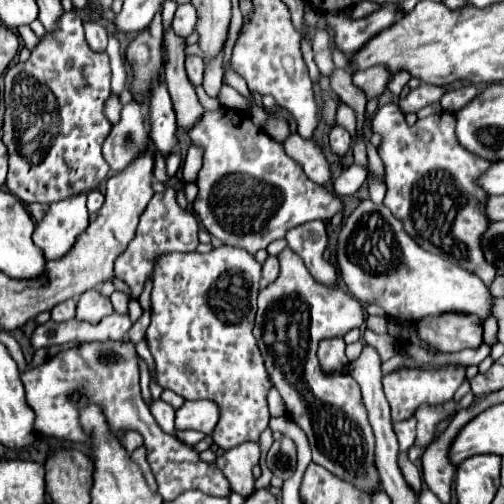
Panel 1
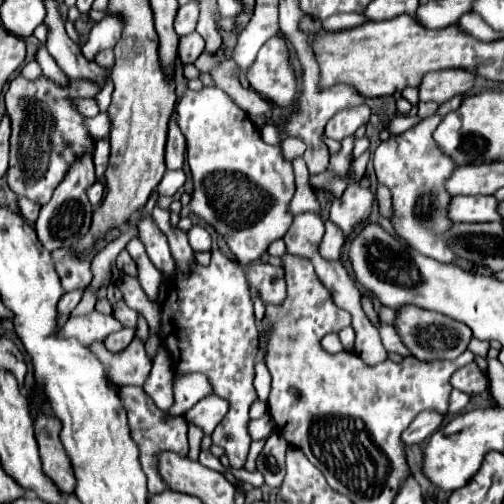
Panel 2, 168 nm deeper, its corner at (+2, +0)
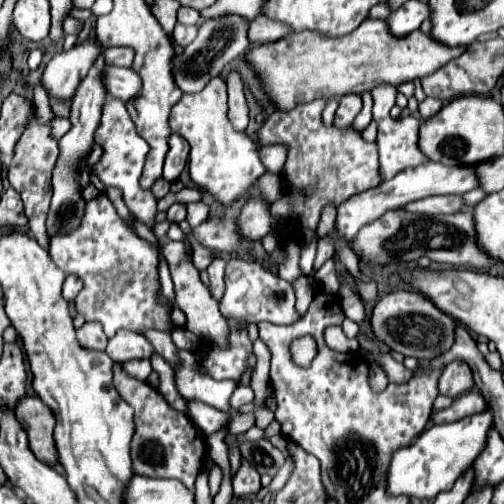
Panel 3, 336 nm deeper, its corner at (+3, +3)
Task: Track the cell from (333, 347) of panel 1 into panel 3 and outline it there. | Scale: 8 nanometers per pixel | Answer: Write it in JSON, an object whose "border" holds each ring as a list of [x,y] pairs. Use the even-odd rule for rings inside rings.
{"border":[[[341,327],[325,329],[325,341],[327,341],[329,349],[339,351],[339,353],[357,353],[357,349],[359,349],[357,339],[347,339]]]}

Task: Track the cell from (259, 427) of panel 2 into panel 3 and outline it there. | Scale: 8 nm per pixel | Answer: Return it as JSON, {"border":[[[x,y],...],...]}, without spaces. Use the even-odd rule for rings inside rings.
{"border":[[[185,399],[185,403],[187,403],[189,417],[193,419],[193,423],[195,423],[205,435],[211,435],[211,433],[219,431],[221,427],[227,427],[227,425],[229,425],[227,413],[223,413],[223,411],[219,411],[219,409],[213,409],[213,407],[209,407],[207,403],[197,401],[197,399]]]}

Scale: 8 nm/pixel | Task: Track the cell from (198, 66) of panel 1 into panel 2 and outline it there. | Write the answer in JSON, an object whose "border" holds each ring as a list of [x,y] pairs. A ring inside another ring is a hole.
{"border":[[[192,32],[192,34],[186,34],[180,38],[178,58],[184,66],[194,64],[196,58],[202,54],[202,50],[204,50],[204,38],[198,32]]]}

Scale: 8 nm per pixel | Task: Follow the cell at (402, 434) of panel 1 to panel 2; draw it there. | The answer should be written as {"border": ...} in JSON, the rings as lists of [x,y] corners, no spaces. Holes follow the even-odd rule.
{"border":[[[426,410],[422,414],[418,414],[412,424],[406,428],[406,432],[402,432],[402,442],[406,446],[412,444],[420,444],[422,440],[426,440],[434,430],[440,428],[440,424],[444,422],[444,416],[434,412],[434,410]]]}

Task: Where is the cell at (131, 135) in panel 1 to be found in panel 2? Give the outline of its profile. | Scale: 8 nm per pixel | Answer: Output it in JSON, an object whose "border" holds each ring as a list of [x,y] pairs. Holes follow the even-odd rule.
{"border":[[[102,138],[96,142],[94,150],[94,166],[96,166],[96,178],[102,178],[106,168],[108,168],[108,158],[110,158],[110,142],[108,138]]]}

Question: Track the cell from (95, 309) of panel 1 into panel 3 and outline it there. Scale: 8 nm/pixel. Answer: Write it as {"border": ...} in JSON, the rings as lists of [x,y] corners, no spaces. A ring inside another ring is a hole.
{"border":[[[85,323],[81,329],[77,329],[77,341],[81,347],[91,351],[103,351],[107,345],[107,337],[99,323]]]}

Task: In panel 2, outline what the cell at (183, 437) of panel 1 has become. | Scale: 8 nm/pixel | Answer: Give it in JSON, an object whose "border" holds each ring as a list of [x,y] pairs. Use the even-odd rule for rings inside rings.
{"border":[[[120,386],[118,388],[118,396],[124,402],[124,408],[128,410],[128,426],[132,432],[132,440],[138,444],[140,448],[140,464],[142,470],[148,478],[148,490],[150,494],[160,494],[166,490],[166,484],[162,482],[162,478],[156,472],[156,462],[158,462],[158,454],[162,450],[172,450],[178,454],[188,454],[188,424],[186,420],[182,420],[182,416],[172,418],[168,422],[164,422],[164,412],[156,408],[156,404],[150,400],[150,396],[146,396],[146,392],[142,388],[136,386]]]}

